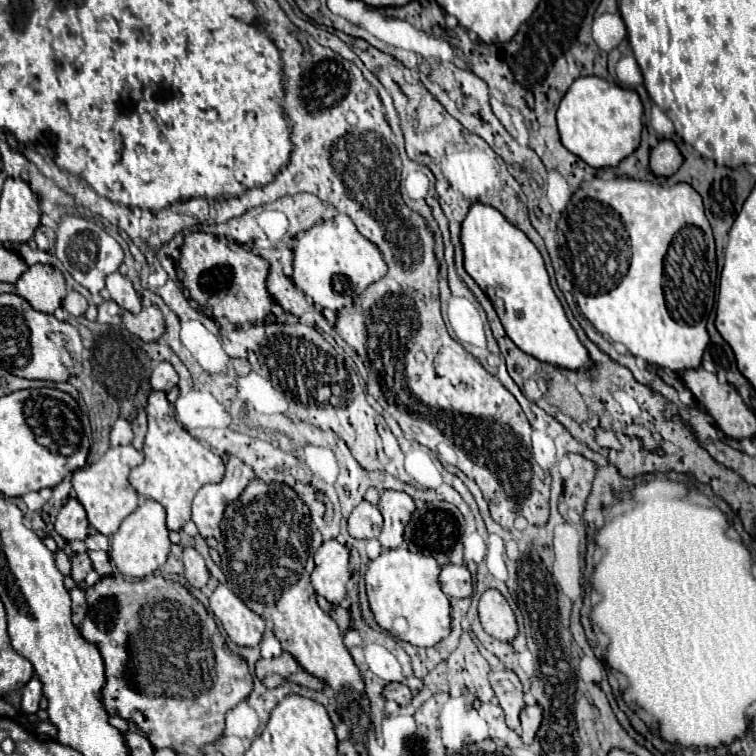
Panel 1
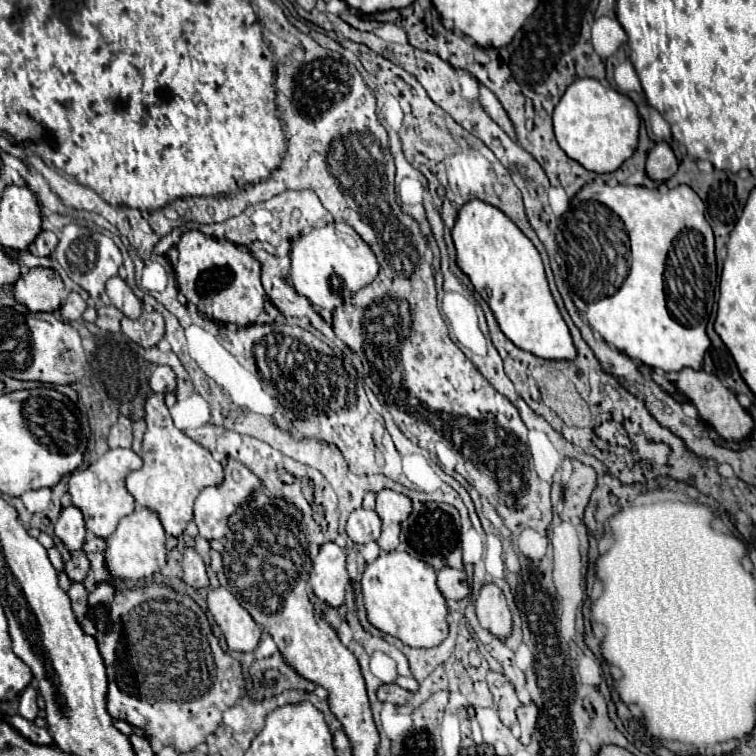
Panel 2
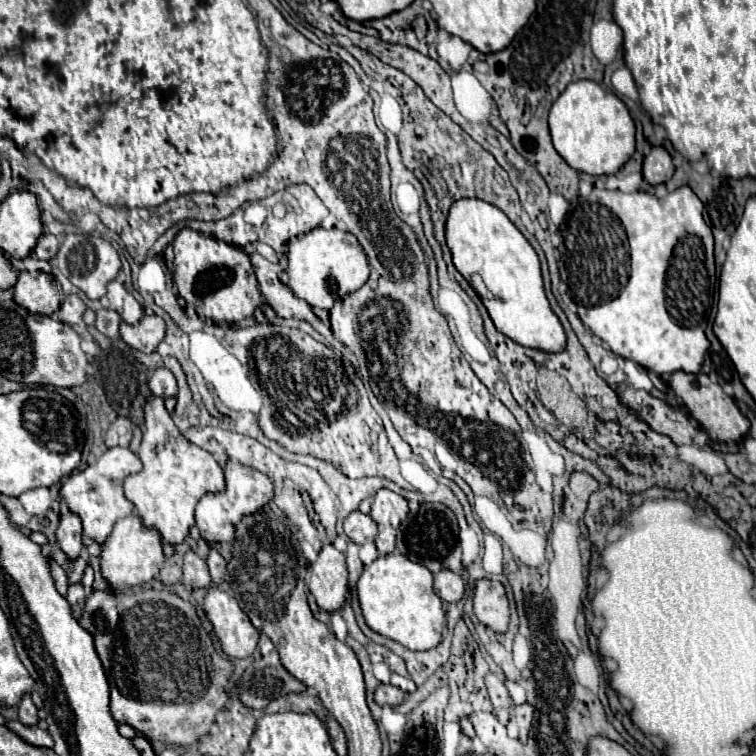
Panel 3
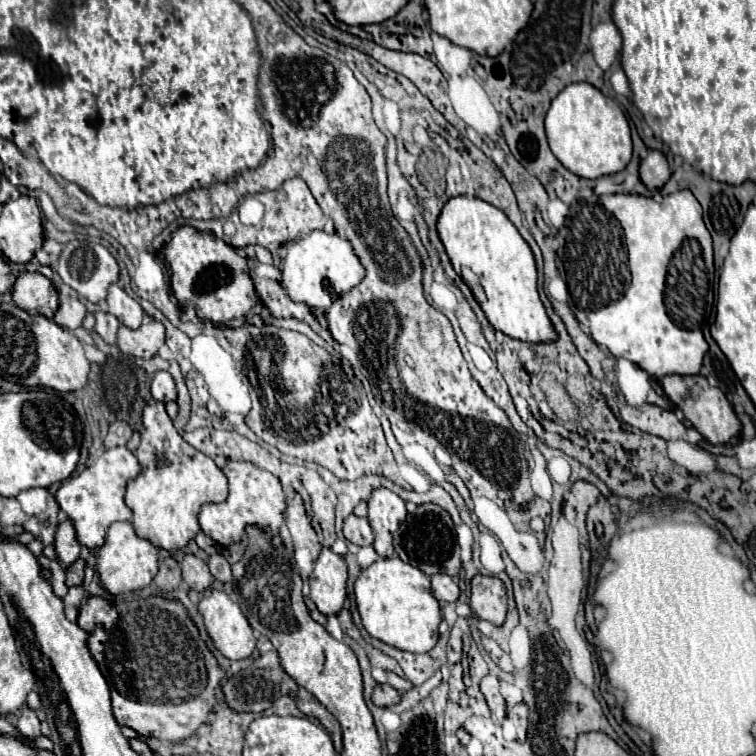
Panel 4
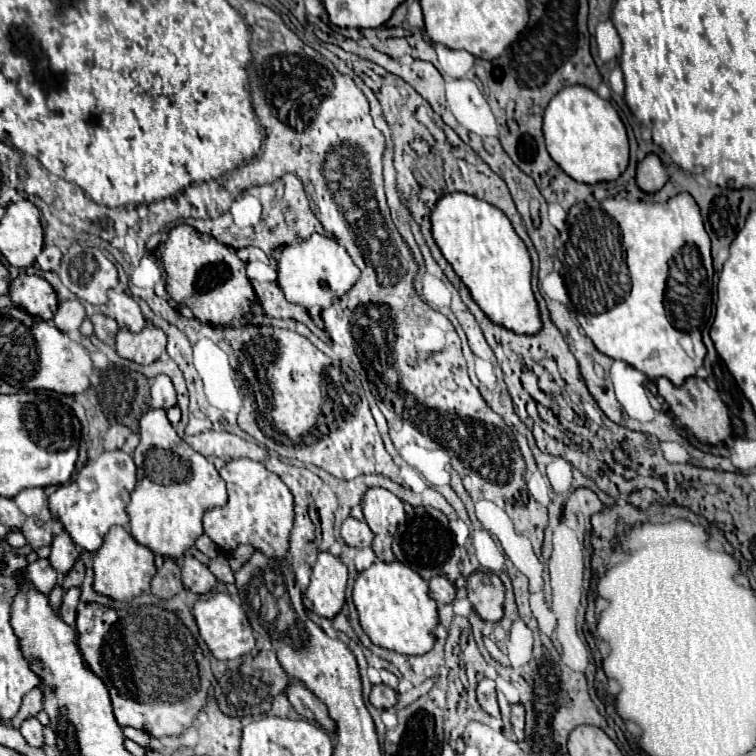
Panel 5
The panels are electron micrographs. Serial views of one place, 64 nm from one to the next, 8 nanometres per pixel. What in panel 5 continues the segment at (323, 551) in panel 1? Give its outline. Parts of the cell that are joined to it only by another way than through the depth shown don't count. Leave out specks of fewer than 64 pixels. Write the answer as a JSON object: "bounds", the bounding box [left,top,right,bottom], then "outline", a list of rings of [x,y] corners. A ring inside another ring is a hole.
{"bounds":[306,552,348,618],"outline":[[[320,552],[316,564],[312,566],[310,584],[306,598],[312,600],[314,612],[324,618],[334,618],[344,606],[348,570],[340,558],[330,552]]]}

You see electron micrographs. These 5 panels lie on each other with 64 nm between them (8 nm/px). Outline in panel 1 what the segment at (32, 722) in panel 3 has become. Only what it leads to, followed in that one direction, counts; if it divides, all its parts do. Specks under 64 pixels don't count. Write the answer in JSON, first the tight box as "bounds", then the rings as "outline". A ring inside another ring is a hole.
{"bounds":[20,676,42,714],"outline":[[[32,676],[32,680],[22,688],[22,706],[20,708],[28,714],[36,714],[40,698],[42,698],[42,682],[38,680],[38,676]]]}

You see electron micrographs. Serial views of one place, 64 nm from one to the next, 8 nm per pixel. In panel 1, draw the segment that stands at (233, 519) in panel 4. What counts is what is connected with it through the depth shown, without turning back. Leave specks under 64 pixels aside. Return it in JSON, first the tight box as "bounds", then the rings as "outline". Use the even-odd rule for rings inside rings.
{"bounds":[192,458,254,538],"outline":[[[230,458],[226,464],[226,476],[218,484],[206,484],[198,490],[192,502],[192,522],[198,526],[200,536],[220,538],[220,520],[230,502],[234,502],[246,484],[254,478],[250,466],[240,458]]]}

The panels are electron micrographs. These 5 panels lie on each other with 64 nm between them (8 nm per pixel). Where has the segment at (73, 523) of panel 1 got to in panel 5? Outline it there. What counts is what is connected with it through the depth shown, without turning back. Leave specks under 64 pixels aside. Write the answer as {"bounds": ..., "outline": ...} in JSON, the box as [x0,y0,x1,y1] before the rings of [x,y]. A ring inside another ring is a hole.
{"bounds":[50,530,80,574],"outline":[[[62,530],[58,536],[54,536],[52,542],[52,554],[50,554],[50,564],[56,572],[60,574],[68,574],[74,566],[74,562],[80,558],[80,550],[78,546],[70,540],[70,534],[66,530]]]}

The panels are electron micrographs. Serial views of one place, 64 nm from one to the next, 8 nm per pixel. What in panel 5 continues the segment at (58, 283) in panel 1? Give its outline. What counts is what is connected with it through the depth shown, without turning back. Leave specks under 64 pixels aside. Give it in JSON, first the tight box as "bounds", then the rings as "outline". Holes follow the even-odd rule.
{"bounds":[10,274,58,320],"outline":[[[20,274],[16,280],[12,280],[10,298],[18,308],[42,320],[52,320],[54,312],[58,310],[56,292],[42,276],[36,274]]]}

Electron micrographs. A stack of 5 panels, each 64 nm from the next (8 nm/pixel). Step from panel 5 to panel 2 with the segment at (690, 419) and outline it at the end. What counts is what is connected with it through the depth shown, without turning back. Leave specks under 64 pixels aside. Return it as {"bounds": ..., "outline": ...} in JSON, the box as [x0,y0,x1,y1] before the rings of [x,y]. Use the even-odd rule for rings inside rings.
{"bounds":[676,368,754,442],"outline":[[[684,368],[680,370],[678,374],[678,380],[676,380],[676,386],[678,390],[698,408],[700,412],[700,418],[704,422],[708,422],[724,440],[736,440],[736,442],[742,442],[746,438],[750,438],[752,430],[754,430],[754,420],[752,416],[740,406],[740,402],[736,400],[736,394],[730,392],[716,376],[710,376],[708,372],[702,372],[702,370],[692,370],[692,368]]]}

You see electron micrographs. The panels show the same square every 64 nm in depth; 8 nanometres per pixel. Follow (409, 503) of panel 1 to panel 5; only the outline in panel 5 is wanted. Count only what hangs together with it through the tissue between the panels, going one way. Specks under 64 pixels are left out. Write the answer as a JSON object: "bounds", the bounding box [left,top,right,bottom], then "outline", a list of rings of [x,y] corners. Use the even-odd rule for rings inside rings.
{"bounds":[362,488,406,558],"outline":[[[370,488],[362,500],[364,518],[374,532],[372,550],[380,558],[378,550],[386,550],[392,544],[392,534],[398,530],[398,522],[406,518],[404,504],[398,496],[384,488]]]}

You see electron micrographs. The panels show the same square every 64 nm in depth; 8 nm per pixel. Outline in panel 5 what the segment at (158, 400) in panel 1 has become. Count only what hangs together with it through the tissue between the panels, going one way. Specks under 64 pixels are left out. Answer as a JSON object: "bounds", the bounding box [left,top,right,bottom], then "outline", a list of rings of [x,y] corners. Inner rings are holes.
{"bounds":[126,408,226,558],"outline":[[[150,408],[140,418],[140,444],[134,450],[134,462],[138,464],[138,482],[126,506],[130,534],[154,554],[178,558],[202,536],[204,512],[226,504],[226,482],[208,458],[176,434],[162,408]]]}

